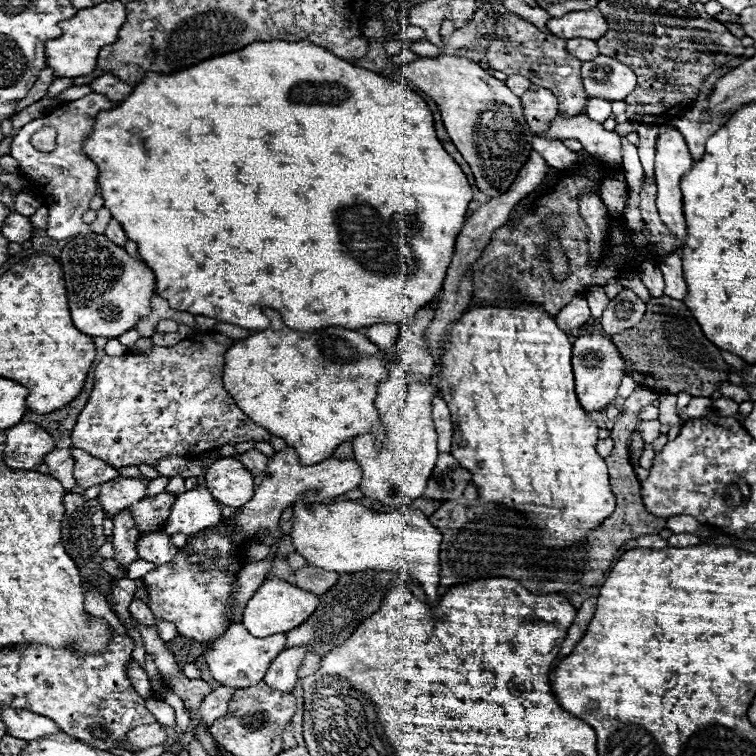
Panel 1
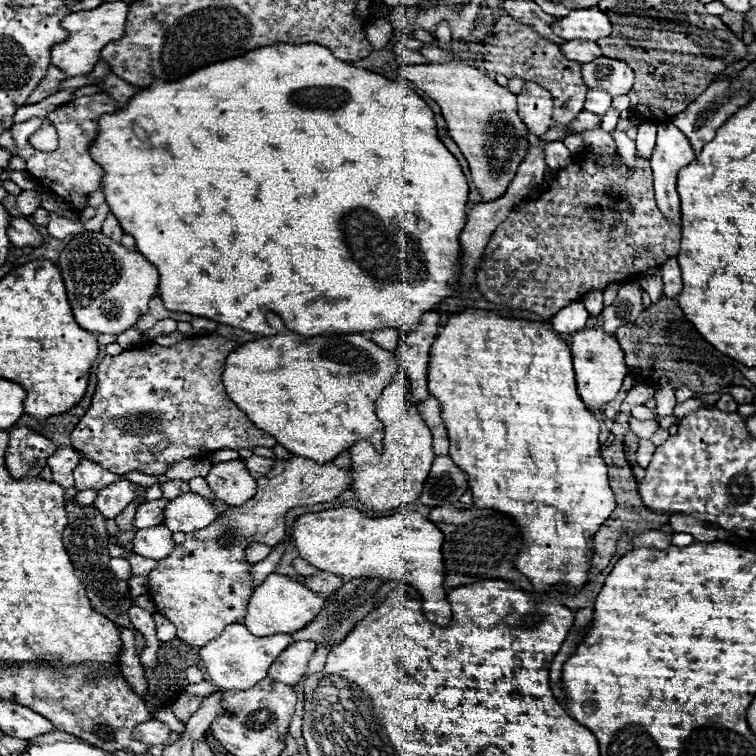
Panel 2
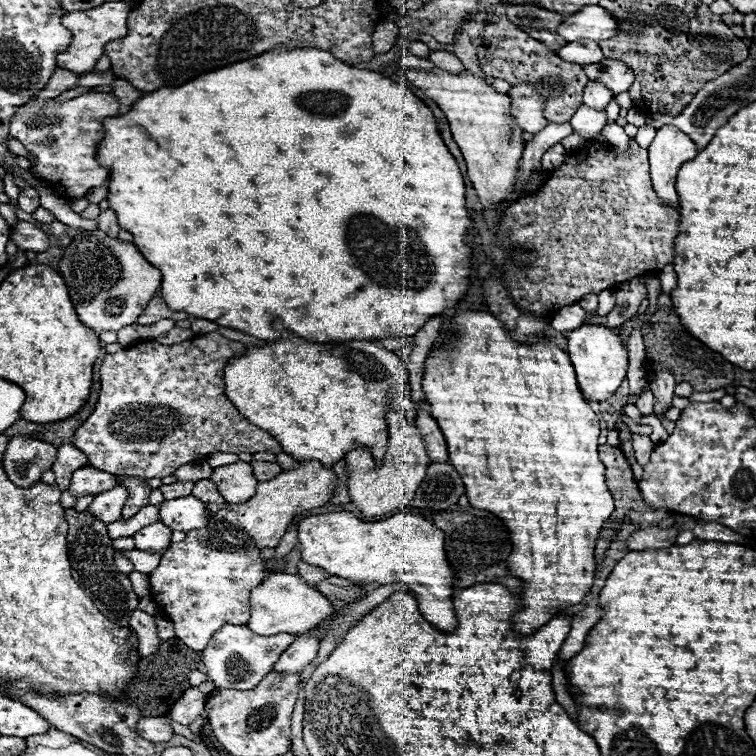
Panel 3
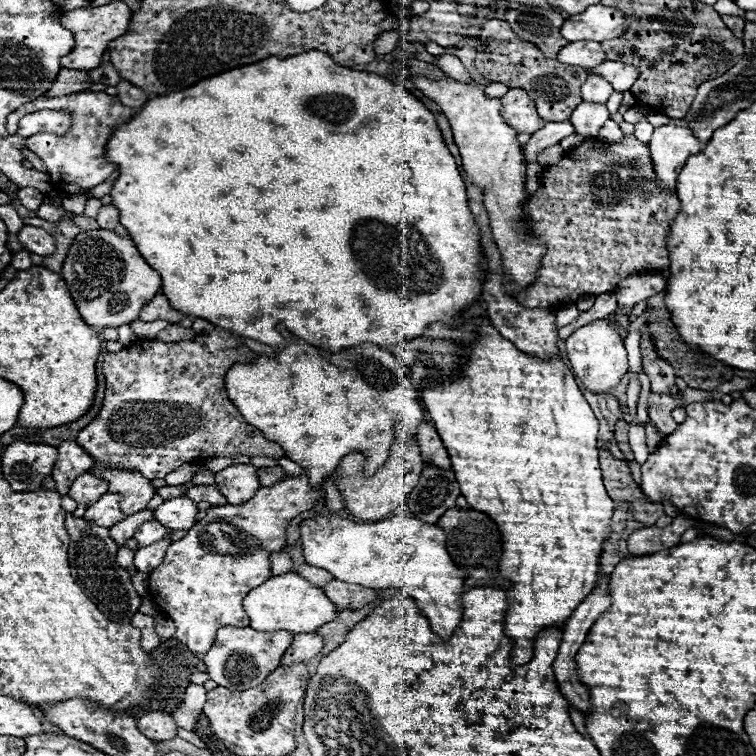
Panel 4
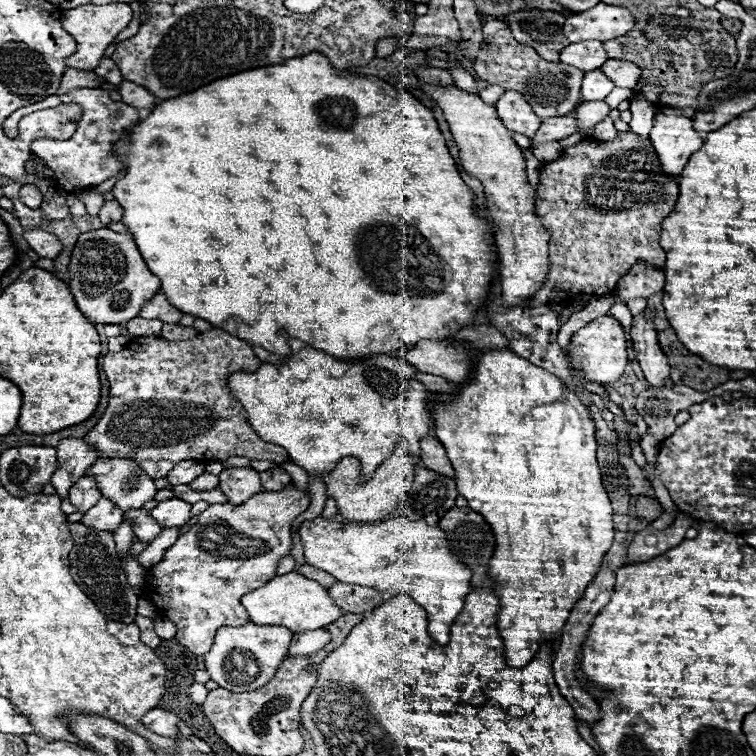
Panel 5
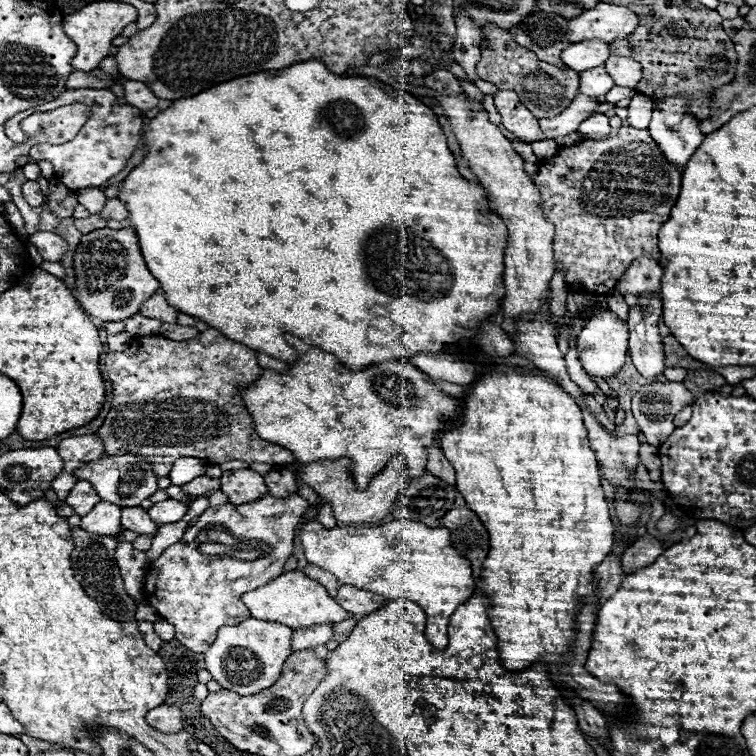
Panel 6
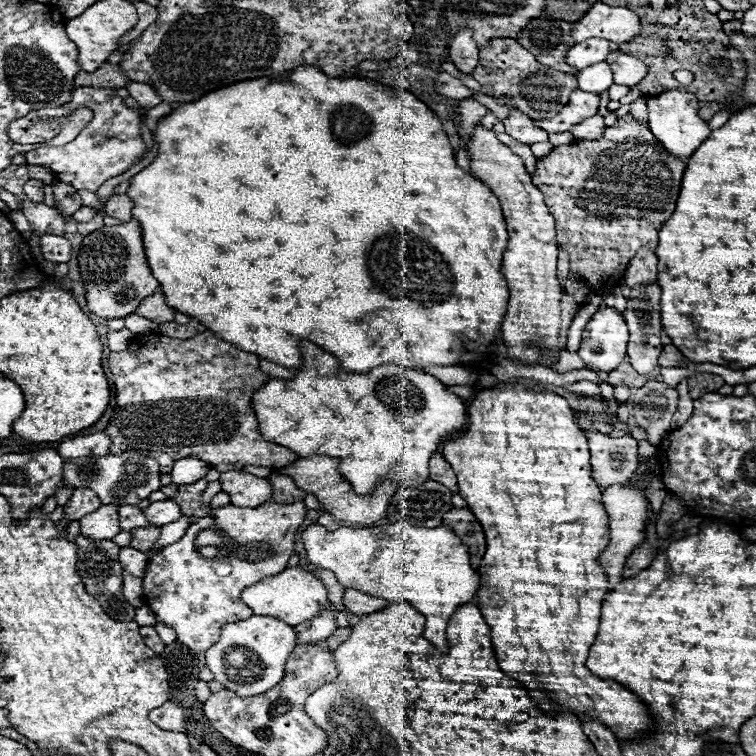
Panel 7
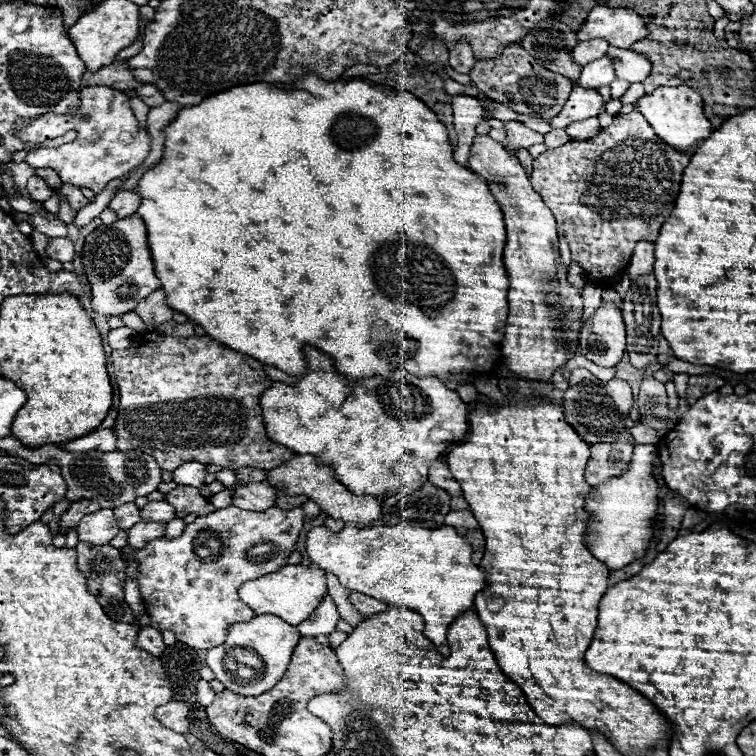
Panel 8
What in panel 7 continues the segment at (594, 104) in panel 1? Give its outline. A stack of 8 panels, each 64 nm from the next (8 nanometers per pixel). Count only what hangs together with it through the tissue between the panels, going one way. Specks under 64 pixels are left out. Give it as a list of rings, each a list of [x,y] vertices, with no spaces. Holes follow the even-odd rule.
[[[606,62],[594,64],[594,68],[584,68],[582,72],[578,72],[578,86],[584,92],[600,94],[600,92],[608,90],[612,84],[614,84],[612,72]]]

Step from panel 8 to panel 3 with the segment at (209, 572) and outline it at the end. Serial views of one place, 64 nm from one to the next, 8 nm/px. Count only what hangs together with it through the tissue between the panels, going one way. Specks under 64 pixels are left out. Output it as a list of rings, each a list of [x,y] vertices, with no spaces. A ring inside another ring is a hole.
[[[316,460],[302,462],[294,470],[284,470],[274,480],[260,482],[256,494],[248,502],[228,504],[220,508],[218,512],[210,514],[206,528],[188,532],[182,542],[170,544],[170,548],[162,554],[160,566],[154,572],[150,572],[150,592],[160,610],[168,616],[170,622],[174,622],[176,638],[180,638],[188,648],[202,652],[210,642],[210,638],[214,636],[214,632],[220,630],[224,624],[244,626],[250,616],[248,594],[266,578],[266,568],[264,568],[266,560],[260,558],[260,552],[266,548],[276,548],[288,524],[292,522],[292,516],[310,508],[324,506],[330,500],[334,488],[336,488],[336,476],[330,468],[324,468]]]

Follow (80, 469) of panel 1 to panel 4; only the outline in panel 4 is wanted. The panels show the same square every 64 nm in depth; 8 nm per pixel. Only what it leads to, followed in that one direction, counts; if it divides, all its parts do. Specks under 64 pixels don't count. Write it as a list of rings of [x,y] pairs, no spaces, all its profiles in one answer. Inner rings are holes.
[[[86,472],[74,480],[68,496],[88,508],[88,504],[94,504],[94,500],[98,500],[98,496],[102,496],[102,492],[108,492],[106,482],[94,474]]]

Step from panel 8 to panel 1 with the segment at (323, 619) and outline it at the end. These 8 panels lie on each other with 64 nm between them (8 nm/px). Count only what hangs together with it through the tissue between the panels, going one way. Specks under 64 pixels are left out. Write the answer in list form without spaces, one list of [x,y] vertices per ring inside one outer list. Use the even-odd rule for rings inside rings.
[[[286,648],[280,656],[270,664],[264,682],[270,684],[274,690],[290,692],[298,680],[298,668],[304,662],[308,648]]]

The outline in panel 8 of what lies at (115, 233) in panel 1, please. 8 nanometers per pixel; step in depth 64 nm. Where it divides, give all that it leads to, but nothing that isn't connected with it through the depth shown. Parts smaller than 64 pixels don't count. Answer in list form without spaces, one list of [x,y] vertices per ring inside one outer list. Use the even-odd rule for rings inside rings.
[[[120,190],[112,198],[108,208],[112,208],[118,214],[118,218],[124,218],[124,216],[132,216],[138,210],[138,206],[140,206],[140,196],[136,190]]]

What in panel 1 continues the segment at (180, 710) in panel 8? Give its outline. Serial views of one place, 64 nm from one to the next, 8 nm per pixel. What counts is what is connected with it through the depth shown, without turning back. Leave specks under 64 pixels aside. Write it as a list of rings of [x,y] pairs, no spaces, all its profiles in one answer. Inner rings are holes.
[[[154,722],[154,724],[144,724],[144,726],[136,726],[132,732],[128,732],[126,740],[136,748],[136,750],[144,750],[156,744],[162,744],[166,740],[166,730],[162,724]]]

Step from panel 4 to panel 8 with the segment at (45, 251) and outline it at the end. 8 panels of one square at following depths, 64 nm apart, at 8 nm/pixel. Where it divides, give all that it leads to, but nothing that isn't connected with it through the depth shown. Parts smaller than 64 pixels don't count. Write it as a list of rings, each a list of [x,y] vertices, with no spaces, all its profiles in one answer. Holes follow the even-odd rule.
[[[52,238],[46,254],[48,254],[48,258],[60,260],[60,262],[72,262],[74,260],[74,244],[68,238]]]

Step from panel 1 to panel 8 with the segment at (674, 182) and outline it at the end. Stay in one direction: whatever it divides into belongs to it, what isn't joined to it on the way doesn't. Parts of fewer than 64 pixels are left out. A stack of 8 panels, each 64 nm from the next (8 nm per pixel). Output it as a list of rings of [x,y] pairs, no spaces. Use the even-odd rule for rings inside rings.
[[[660,86],[650,94],[644,94],[636,102],[638,112],[648,120],[648,124],[654,128],[654,132],[676,150],[688,150],[692,144],[706,140],[712,134],[712,124],[704,116],[704,102],[698,92],[694,92],[690,86]]]

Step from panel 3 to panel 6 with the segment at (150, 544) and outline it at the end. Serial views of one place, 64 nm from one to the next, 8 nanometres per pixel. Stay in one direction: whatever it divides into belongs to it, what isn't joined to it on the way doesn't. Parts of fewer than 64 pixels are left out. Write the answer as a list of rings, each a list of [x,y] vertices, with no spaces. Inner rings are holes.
[[[122,508],[122,530],[132,530],[136,534],[156,534],[158,526],[148,518],[144,508]]]

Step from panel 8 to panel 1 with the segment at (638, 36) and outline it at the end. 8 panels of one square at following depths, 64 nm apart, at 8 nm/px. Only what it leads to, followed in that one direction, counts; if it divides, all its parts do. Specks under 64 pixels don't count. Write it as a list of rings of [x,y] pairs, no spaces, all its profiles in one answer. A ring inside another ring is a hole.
[[[592,8],[582,12],[568,12],[562,18],[550,18],[548,30],[564,40],[572,40],[572,38],[598,40],[608,32],[608,26],[606,26],[606,18],[598,12],[598,8]]]

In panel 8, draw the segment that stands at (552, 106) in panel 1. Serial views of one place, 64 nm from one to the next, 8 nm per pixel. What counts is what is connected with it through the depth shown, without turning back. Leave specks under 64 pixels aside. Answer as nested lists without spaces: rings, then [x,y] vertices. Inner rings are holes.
[[[506,122],[504,130],[506,130],[506,142],[502,142],[502,146],[510,154],[516,154],[518,150],[530,148],[532,144],[538,144],[544,140],[544,134],[538,134],[520,122]]]

